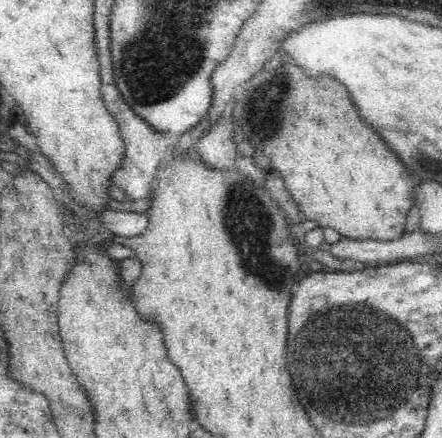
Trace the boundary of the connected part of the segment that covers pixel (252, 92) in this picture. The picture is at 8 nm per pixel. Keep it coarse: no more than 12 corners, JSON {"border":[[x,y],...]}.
{"border":[[279,63],[235,132],[306,221],[405,235],[411,173],[333,77]]}

